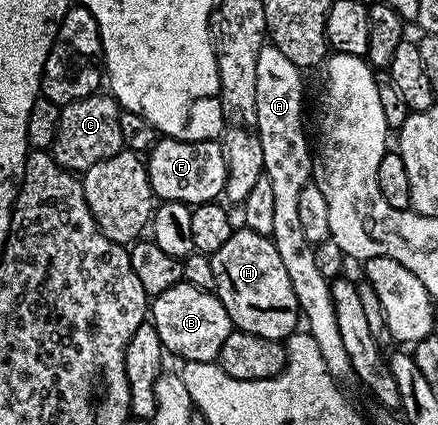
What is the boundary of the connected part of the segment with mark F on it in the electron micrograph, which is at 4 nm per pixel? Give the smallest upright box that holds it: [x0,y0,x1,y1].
[145,136,228,207]

